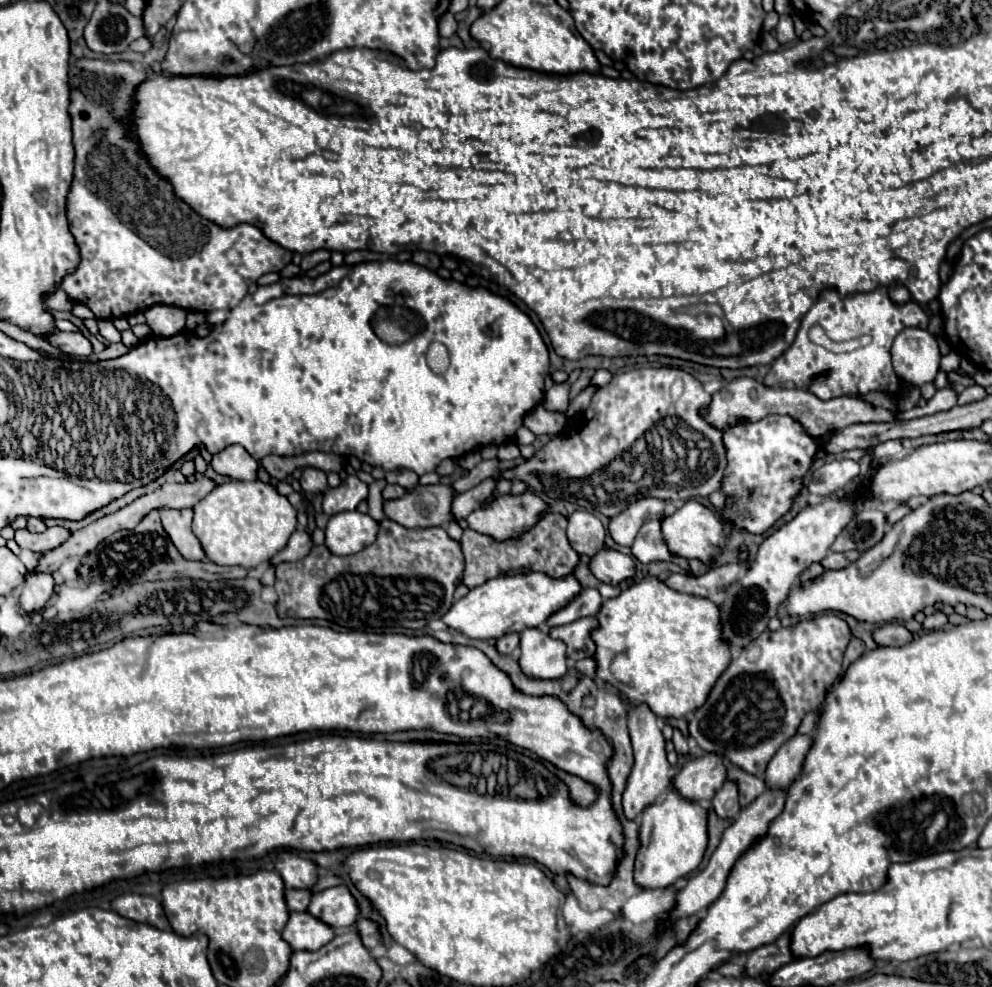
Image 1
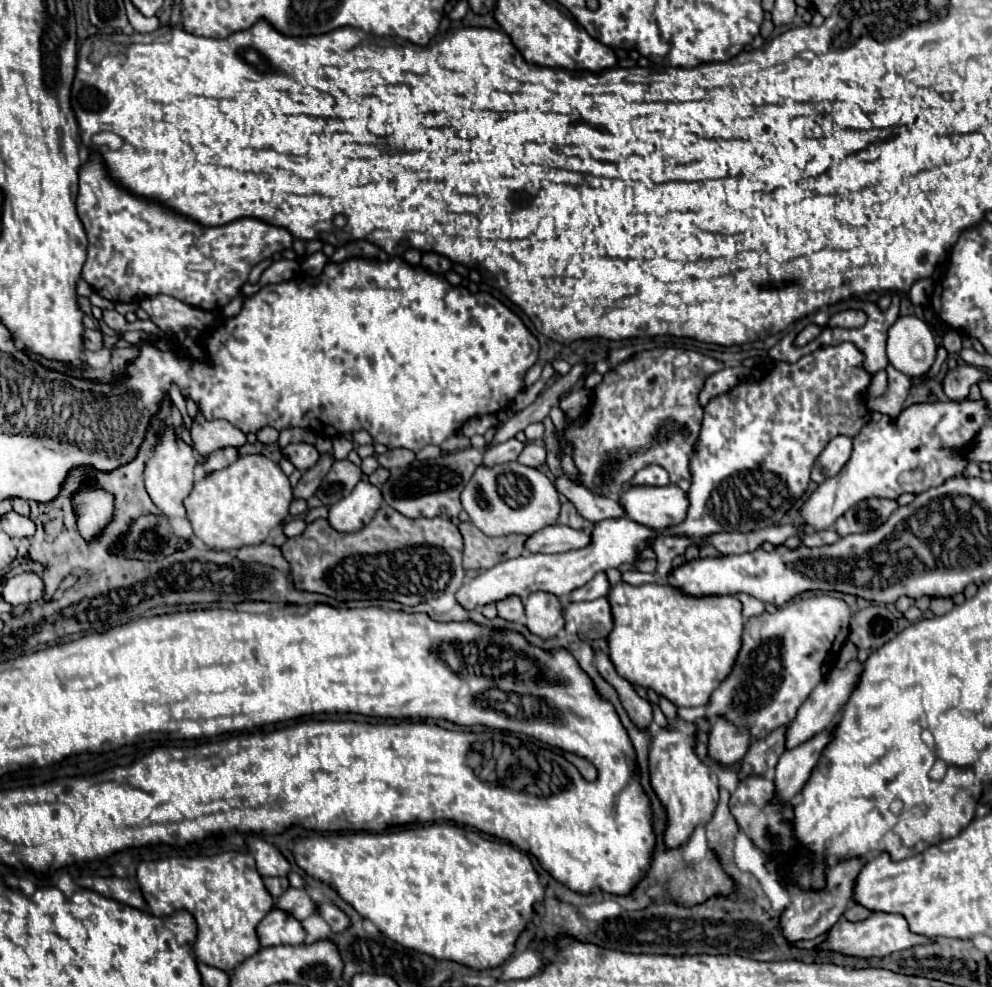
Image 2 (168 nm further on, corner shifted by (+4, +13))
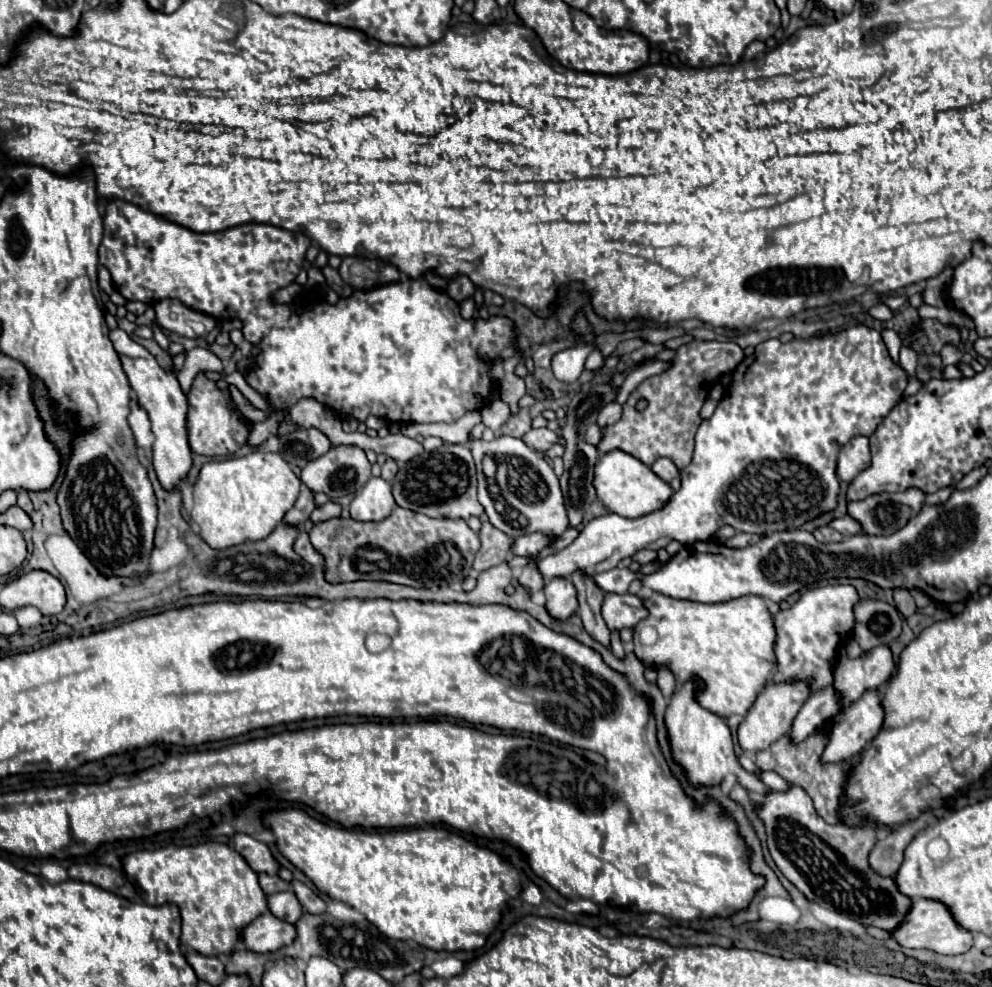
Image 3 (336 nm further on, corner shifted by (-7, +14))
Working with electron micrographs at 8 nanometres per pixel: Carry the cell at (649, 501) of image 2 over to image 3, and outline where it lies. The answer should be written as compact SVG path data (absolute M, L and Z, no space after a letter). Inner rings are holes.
M619 450L599 456L599 462L595 466L595 488L597 488L599 500L611 512L627 516L627 518L639 518L663 508L675 492L667 482L655 476L655 472L651 472L649 466L645 466L635 456L619 452Z

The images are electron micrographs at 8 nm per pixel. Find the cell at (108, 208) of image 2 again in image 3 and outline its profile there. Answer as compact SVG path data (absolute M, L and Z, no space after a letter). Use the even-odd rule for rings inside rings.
M117 198L105 204L103 224L105 232L99 246L99 266L111 272L113 284L125 300L155 304L163 298L177 298L185 306L215 316L217 320L241 318L245 322L243 334L249 336L247 342L251 344L257 344L271 328L283 326L287 322L287 316L291 314L289 306L273 306L269 294L295 280L303 268L305 252L311 242L301 232L289 232L271 224L241 224L223 232L201 234Z

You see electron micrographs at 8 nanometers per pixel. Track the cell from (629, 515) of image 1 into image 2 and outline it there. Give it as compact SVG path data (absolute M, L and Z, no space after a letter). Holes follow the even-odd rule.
M646 465L644 469L640 469L636 473L636 477L632 479L632 485L658 485L658 487L664 487L664 485L670 485L670 479L668 479L668 473L660 465Z

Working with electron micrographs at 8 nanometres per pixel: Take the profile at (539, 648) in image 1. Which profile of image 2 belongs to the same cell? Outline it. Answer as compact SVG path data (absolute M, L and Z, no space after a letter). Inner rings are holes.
M532 593L526 599L526 625L544 639L558 635L564 629L560 599L552 593Z

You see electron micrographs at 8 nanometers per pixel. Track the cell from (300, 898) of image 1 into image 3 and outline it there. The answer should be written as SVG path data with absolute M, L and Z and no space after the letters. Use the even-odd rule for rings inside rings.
M259 874L259 884L265 894L277 894L277 892L285 892L291 888L289 882L281 880L279 876L269 876L269 874Z

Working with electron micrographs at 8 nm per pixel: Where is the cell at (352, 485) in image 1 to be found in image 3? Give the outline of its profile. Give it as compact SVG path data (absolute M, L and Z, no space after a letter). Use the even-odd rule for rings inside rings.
M355 446L331 448L327 452L327 456L321 456L319 460L311 460L311 464L307 464L301 470L301 482L307 488L311 488L313 492L323 492L333 500L347 496L347 494L361 492L369 478L371 478L371 464L367 462L365 452L361 448L355 448Z

